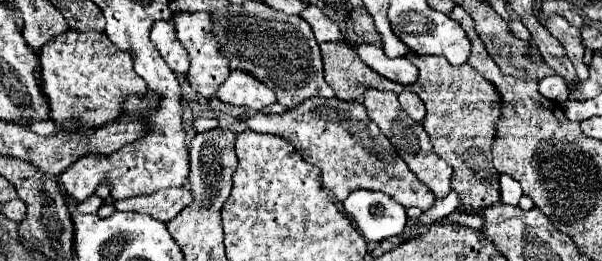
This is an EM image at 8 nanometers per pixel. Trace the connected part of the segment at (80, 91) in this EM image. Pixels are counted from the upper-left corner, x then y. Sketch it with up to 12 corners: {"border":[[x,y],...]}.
{"border":[[67,29],[39,53],[51,119],[103,127],[145,91],[127,51]]}

